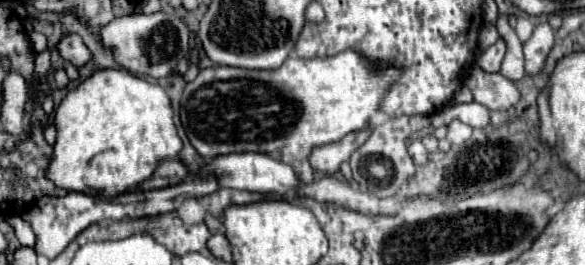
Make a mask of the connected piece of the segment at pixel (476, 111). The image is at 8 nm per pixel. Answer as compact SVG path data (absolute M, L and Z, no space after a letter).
M469 103L469 105L455 105L455 107L445 107L443 111L433 115L433 125L447 125L449 121L459 119L471 127L485 127L489 123L489 109L479 105L479 103Z

